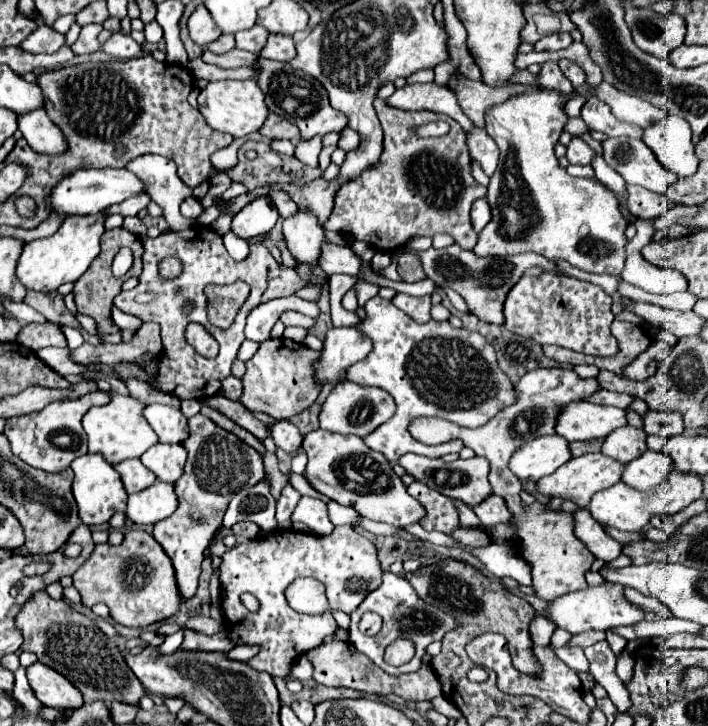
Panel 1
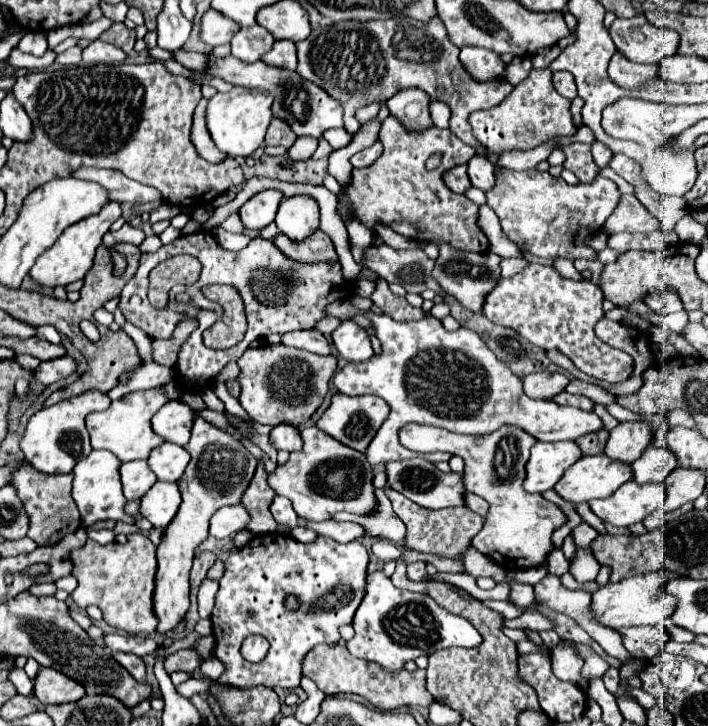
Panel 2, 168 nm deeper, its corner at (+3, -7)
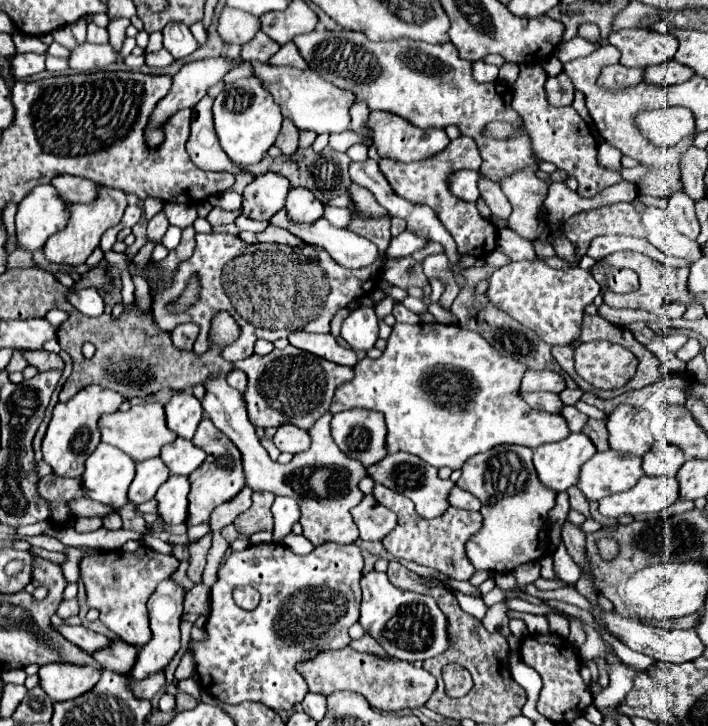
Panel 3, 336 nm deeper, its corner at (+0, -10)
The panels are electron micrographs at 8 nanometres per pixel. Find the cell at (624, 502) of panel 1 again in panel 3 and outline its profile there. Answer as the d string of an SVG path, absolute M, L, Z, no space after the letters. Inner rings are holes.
M644 476L630 490L624 490L600 500L598 510L608 518L636 516L646 512L660 512L670 504L674 504L676 498L678 498L676 478Z

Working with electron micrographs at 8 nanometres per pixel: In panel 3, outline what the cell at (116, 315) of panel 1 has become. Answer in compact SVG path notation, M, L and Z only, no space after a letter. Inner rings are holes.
M84 288L84 290L72 290L68 296L70 304L78 308L86 316L102 316L104 314L104 302L102 296L94 288Z

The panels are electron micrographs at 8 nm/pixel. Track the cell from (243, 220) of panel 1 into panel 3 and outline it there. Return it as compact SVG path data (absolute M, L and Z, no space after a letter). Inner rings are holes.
M262 174L256 176L244 188L242 214L252 220L270 220L272 214L284 208L290 182L280 174Z

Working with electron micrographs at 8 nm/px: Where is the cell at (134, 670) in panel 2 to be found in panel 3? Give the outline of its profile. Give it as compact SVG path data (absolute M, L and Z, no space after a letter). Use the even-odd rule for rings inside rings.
M116 640L112 646L100 650L100 652L94 652L92 654L104 668L112 670L112 672L130 672L132 670L132 664L136 662L136 656L138 656L138 648L122 642L122 640Z

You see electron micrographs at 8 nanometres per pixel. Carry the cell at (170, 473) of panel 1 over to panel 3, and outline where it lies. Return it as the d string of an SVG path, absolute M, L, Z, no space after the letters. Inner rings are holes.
M176 438L172 444L164 446L164 450L160 452L160 458L170 468L172 474L188 476L204 462L206 454L194 444L190 444L190 440Z

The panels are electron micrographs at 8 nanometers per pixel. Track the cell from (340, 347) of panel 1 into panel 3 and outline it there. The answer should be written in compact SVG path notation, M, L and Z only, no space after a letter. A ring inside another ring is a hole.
M362 306L352 310L342 324L340 336L350 344L352 350L368 352L378 340L378 318L374 314L374 308Z

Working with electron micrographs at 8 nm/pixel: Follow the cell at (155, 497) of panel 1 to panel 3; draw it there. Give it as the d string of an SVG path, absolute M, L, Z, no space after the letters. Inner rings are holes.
M170 476L156 492L158 502L158 516L164 524L184 524L186 522L186 508L188 508L188 492L190 484L186 476Z

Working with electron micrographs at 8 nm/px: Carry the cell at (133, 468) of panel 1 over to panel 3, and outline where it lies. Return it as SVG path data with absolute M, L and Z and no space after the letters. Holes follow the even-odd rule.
M160 458L144 460L136 464L136 476L128 488L128 500L134 504L142 504L150 498L154 498L156 490L162 482L166 482L170 476L168 468L162 464Z

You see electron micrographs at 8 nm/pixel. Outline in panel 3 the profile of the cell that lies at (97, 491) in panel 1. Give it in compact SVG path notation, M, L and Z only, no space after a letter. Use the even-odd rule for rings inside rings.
M100 442L86 460L86 470L82 474L84 496L114 506L116 510L122 508L128 502L126 492L134 478L134 466L128 454Z

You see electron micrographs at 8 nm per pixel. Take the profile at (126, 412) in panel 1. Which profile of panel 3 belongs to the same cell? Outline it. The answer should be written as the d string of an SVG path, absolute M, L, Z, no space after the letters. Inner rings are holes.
M154 402L154 404L140 404L132 406L128 412L112 412L104 414L98 420L98 428L102 434L102 442L112 444L126 452L134 462L142 462L148 458L156 458L160 454L160 448L176 440L174 432L168 432L166 428L166 416L164 416L164 406Z

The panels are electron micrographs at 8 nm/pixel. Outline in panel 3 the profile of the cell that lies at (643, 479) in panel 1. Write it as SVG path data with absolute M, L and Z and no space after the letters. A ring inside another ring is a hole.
M656 442L642 460L642 468L648 476L676 476L684 464L684 454L674 444Z

